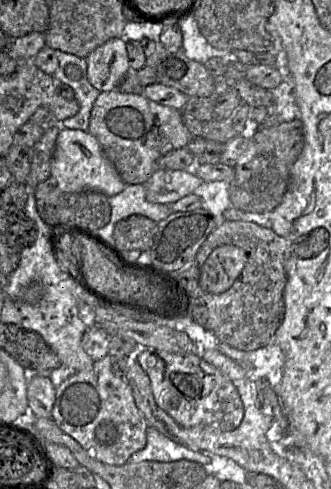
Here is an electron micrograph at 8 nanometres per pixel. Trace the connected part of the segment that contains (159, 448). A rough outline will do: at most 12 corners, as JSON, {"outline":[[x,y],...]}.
{"outline":[[147,427],[145,447],[128,463],[173,462],[201,465],[210,457],[175,443]]}

